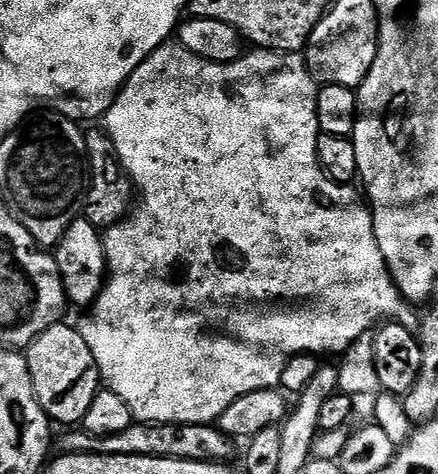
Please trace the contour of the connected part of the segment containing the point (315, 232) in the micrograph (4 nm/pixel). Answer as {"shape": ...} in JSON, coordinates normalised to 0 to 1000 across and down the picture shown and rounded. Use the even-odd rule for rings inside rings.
{"shape":[[[384,89],[368,95],[349,114],[340,114],[340,122],[331,122],[331,131],[322,131],[322,139],[313,139],[313,148],[304,148],[304,156],[281,175],[279,186],[272,188],[265,200],[263,213],[253,217],[253,230],[233,247],[233,268],[258,300],[263,321],[272,327],[272,340],[281,346],[281,361],[295,373],[297,386],[313,399],[313,428],[306,432],[297,454],[233,492],[235,527],[244,546],[244,580],[240,584],[235,614],[226,618],[226,627],[217,633],[217,639],[205,643],[203,656],[196,660],[201,667],[189,677],[178,677],[176,690],[180,703],[194,713],[194,722],[203,722],[203,738],[212,738],[212,755],[221,764],[228,804],[251,825],[265,827],[276,838],[276,848],[285,848],[285,857],[295,857],[301,880],[315,892],[477,895],[498,888],[507,869],[523,863],[523,857],[532,854],[534,844],[550,840],[553,833],[605,823],[607,819],[635,821],[642,776],[653,768],[662,751],[676,751],[683,743],[708,743],[712,747],[769,743],[769,747],[783,747],[806,722],[815,722],[815,713],[840,707],[868,679],[900,679],[932,688],[950,681],[950,652],[911,618],[911,605],[897,595],[893,574],[886,570],[879,544],[870,536],[870,519],[861,519],[856,460],[847,454],[840,424],[817,403],[811,407],[808,403],[813,399],[804,390],[763,388],[740,367],[737,352],[728,346],[728,335],[724,333],[724,300],[733,281],[728,259],[724,257],[726,196],[728,186],[724,184],[724,173],[715,167],[710,150],[701,143],[701,129],[680,110],[614,110],[600,105],[600,127],[591,127],[591,135],[582,135],[582,105],[573,105],[548,118],[546,124],[521,135],[477,135],[470,127],[450,122],[450,114],[441,114],[432,105],[416,101],[409,91]],[[463,245],[473,245],[473,253],[482,253],[484,262],[454,262],[454,253],[463,253]],[[500,515],[537,515],[537,523],[546,523],[546,532],[555,532],[555,540],[564,540],[564,574],[546,574],[546,582],[527,582],[527,574],[509,574],[509,565],[500,565],[500,557],[491,557],[491,523],[500,523]]]}

